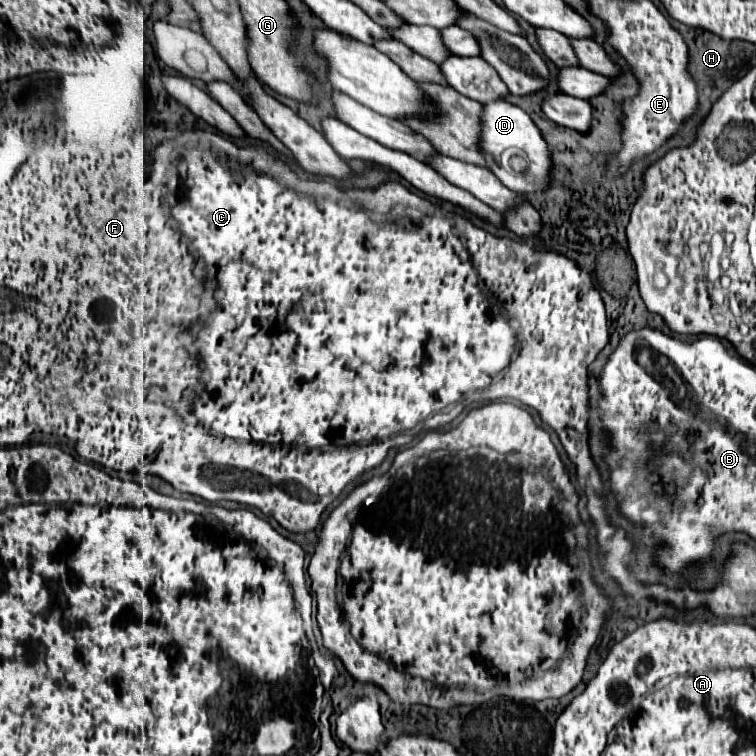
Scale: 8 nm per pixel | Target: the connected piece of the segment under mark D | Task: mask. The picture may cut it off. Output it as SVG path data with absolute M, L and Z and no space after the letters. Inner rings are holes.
M502 99L498 101L490 101L482 107L482 115L480 115L480 141L478 141L478 149L482 151L482 155L486 157L488 169L512 191L516 193L534 193L534 191L542 191L548 185L548 169L550 169L550 151L546 147L546 141L542 139L538 127L532 123L532 119L526 115L526 111L522 111L516 105L510 105ZM508 147L518 147L522 149L528 159L530 159L530 177L516 177L508 171L504 171L500 167L500 155L504 149Z

